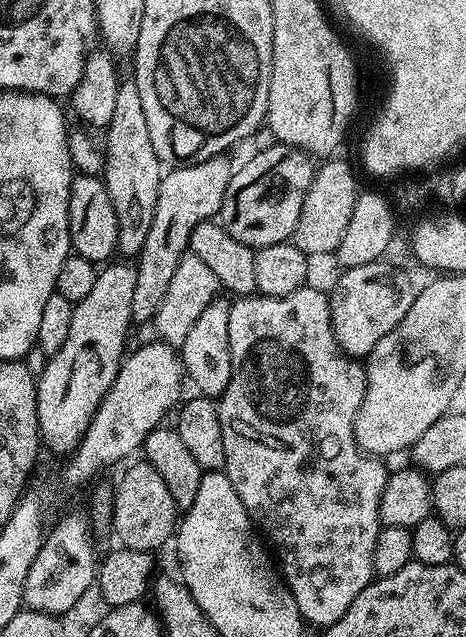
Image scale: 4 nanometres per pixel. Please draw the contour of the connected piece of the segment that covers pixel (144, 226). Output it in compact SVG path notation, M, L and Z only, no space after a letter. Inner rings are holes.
M127 76L120 81L117 88L117 105L113 108L113 120L109 120L105 134L107 134L107 146L105 142L101 177L109 194L109 200L113 202L113 212L117 214L117 250L123 256L137 256L145 244L145 236L149 236L150 226L153 225L159 181L163 179L165 170L157 152L153 152L153 140L149 140L149 124L145 120L145 108L141 108L141 96L137 92L134 77Z

